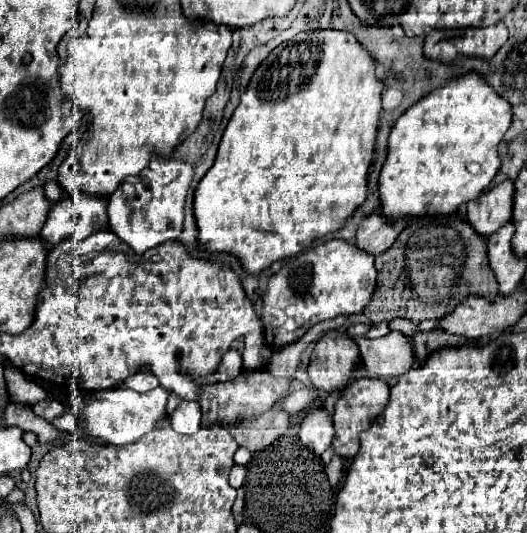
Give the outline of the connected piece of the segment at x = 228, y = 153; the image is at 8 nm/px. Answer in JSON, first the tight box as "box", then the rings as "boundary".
{"box":[195,29,385,273],"boundary":[[[315,29],[315,31],[301,31],[291,41],[275,47],[269,57],[257,67],[253,73],[245,93],[241,95],[241,103],[233,111],[233,117],[229,119],[225,133],[219,143],[219,151],[215,157],[215,165],[207,171],[207,175],[201,179],[197,191],[195,191],[195,219],[199,229],[199,243],[207,251],[225,251],[233,253],[241,259],[243,267],[249,273],[259,273],[267,269],[273,261],[293,257],[301,251],[305,251],[315,239],[337,231],[345,225],[347,217],[365,201],[367,197],[367,175],[373,161],[373,147],[377,139],[377,125],[381,119],[381,95],[385,91],[383,79],[377,77],[377,61],[369,55],[365,47],[355,39],[349,31],[337,31],[337,29]]]}

